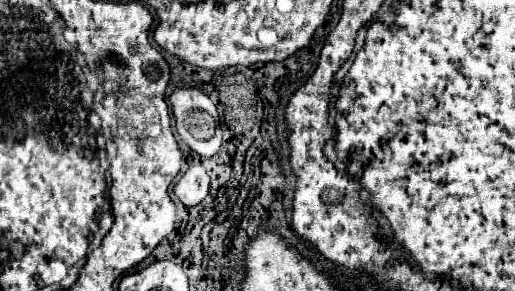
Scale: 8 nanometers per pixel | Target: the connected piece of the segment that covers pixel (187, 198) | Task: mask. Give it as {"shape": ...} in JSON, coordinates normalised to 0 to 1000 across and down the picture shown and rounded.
{"shape":[[[371,570],[340,632],[340,667],[359,708],[379,708],[394,694],[406,660],[406,598],[394,570]]]}

